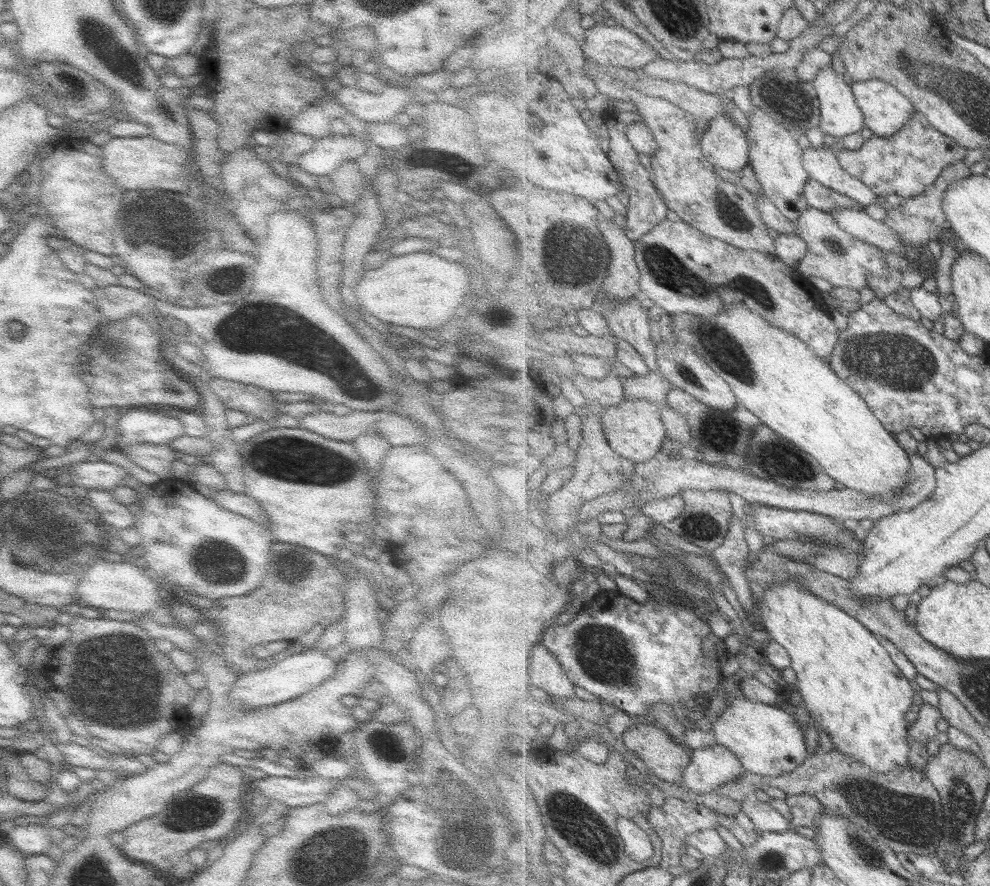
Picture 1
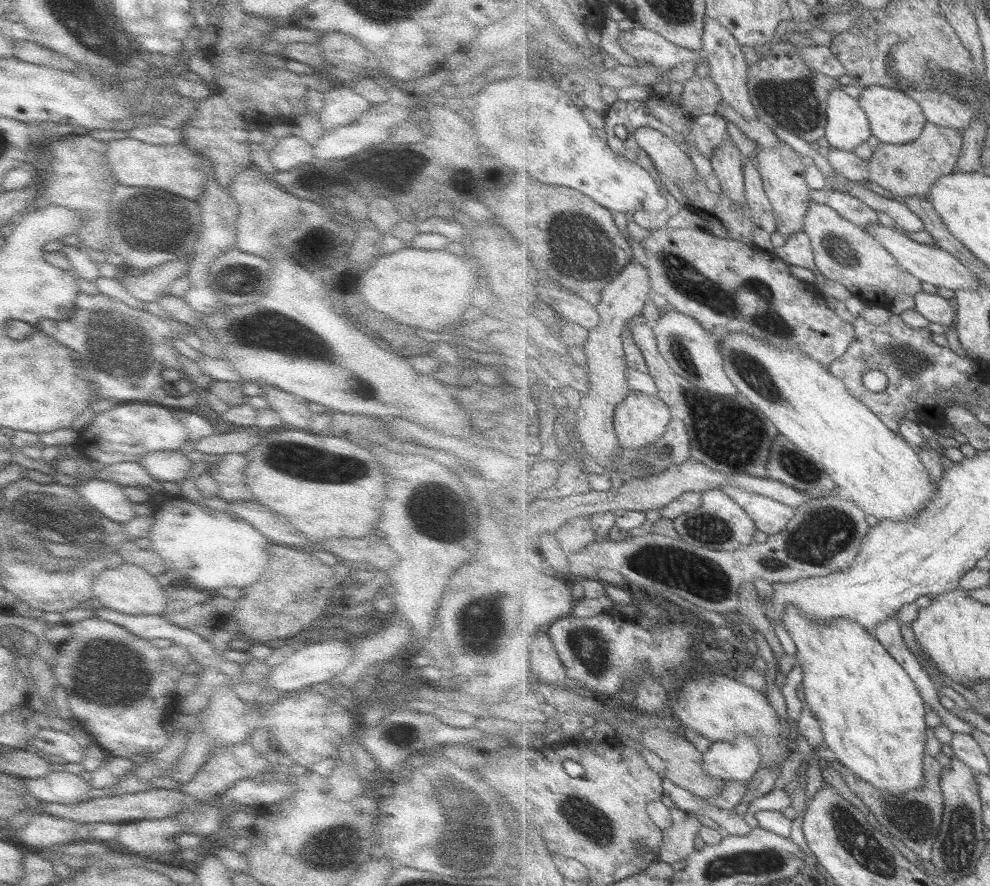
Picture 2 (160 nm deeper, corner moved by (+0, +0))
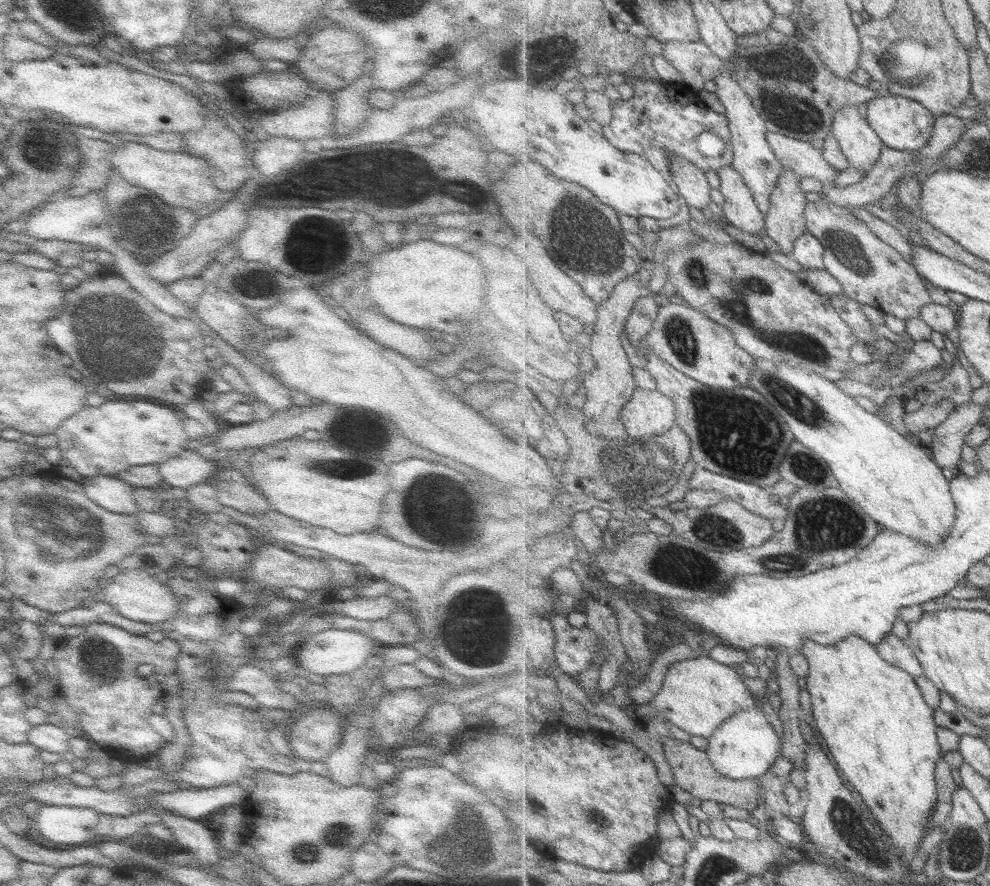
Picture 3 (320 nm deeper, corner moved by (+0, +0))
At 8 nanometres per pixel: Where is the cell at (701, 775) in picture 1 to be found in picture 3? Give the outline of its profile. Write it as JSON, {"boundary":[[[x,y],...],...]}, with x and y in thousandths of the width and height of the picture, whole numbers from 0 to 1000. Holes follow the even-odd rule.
{"boundary":[[[764,789],[763,798],[757,798],[756,802],[748,802],[748,806],[734,813],[726,825],[722,825],[718,833],[715,833],[713,849],[717,853],[719,863],[730,876],[740,880],[765,879],[770,877],[785,860],[790,850],[790,835],[785,824],[779,819],[771,801],[767,799],[767,791]]]}

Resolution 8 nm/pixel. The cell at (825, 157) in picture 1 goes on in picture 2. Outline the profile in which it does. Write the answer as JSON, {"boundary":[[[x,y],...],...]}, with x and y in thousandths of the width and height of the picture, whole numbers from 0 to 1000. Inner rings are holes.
{"boundary":[[[841,196],[841,200],[835,199],[835,203],[839,209],[854,209],[853,213],[856,218],[859,217],[862,221],[874,227],[874,230],[877,230],[880,235],[893,239],[912,260],[921,263],[935,260],[933,251],[914,229],[889,221],[882,214],[872,211],[871,207],[866,209],[866,207],[858,205],[858,203],[845,199],[845,196]]]}

